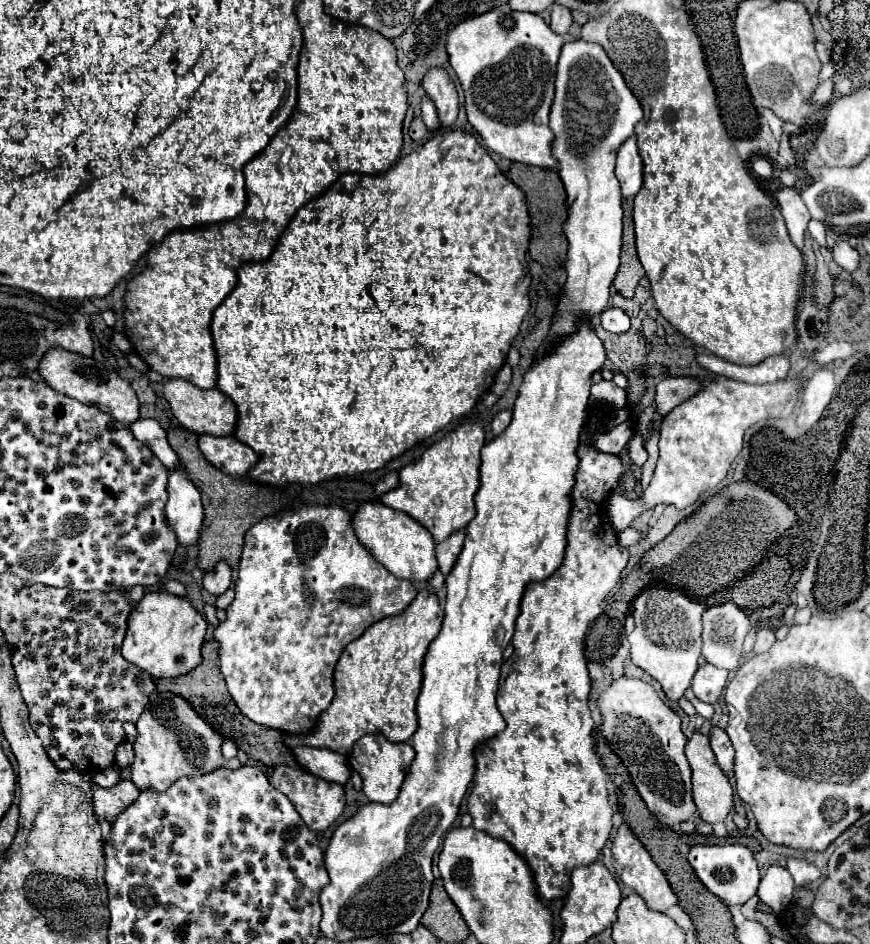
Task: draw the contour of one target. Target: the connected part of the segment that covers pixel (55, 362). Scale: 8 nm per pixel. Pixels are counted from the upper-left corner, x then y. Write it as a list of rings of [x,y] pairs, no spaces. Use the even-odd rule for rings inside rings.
[[[55,348],[43,356],[43,360],[39,364],[39,374],[45,378],[45,382],[53,390],[57,390],[69,398],[75,398],[83,404],[97,406],[99,410],[111,414],[115,420],[123,422],[125,426],[131,426],[135,420],[141,418],[139,400],[137,400],[137,394],[131,388],[131,384],[127,380],[123,380],[117,372],[101,368],[101,364],[97,364],[93,358]]]

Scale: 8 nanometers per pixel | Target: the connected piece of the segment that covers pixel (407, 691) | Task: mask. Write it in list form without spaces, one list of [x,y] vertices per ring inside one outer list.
[[[419,590],[415,600],[399,614],[387,616],[381,622],[375,622],[365,630],[361,638],[347,644],[343,650],[337,668],[335,668],[335,698],[331,706],[319,716],[317,726],[307,734],[283,734],[283,742],[289,748],[313,746],[329,748],[339,754],[349,754],[353,744],[365,734],[383,734],[391,742],[407,742],[417,730],[417,696],[421,690],[421,666],[431,640],[439,634],[443,622],[443,610],[437,596],[431,590]]]

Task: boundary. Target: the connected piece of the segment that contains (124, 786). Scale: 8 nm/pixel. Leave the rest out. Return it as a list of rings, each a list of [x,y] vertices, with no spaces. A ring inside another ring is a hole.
[[[121,780],[113,788],[99,788],[93,784],[93,802],[95,802],[95,814],[97,818],[107,818],[113,822],[123,808],[127,808],[135,798],[139,796],[139,788],[135,788],[133,780]]]

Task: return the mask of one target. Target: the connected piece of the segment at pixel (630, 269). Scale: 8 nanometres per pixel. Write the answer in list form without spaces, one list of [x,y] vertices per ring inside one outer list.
[[[623,200],[623,246],[621,246],[621,266],[613,280],[613,286],[623,298],[633,298],[639,284],[641,262],[635,252],[635,234],[633,234],[633,200]]]

